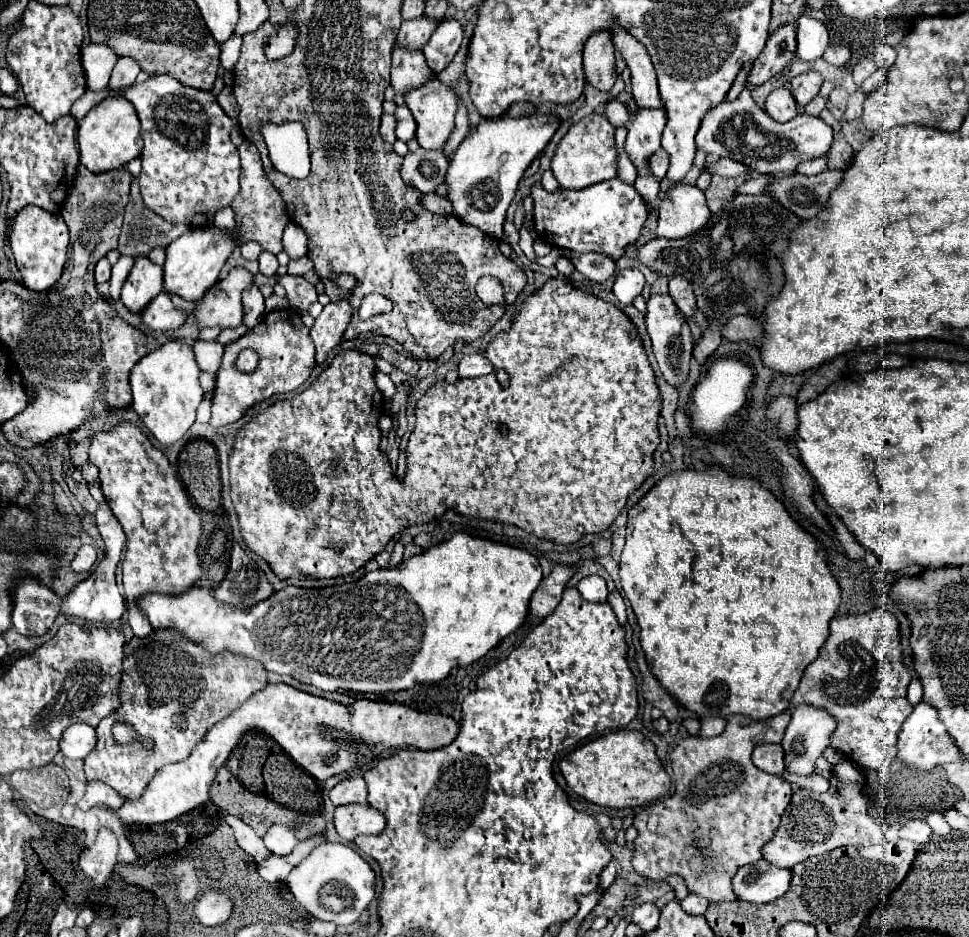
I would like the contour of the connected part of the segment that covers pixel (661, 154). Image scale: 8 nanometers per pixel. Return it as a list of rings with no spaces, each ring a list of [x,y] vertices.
[[[661,148],[661,150],[657,150],[657,152],[653,154],[653,158],[651,158],[651,170],[653,170],[653,176],[661,182],[663,176],[665,176],[665,172],[667,172],[667,168],[669,168],[669,154]]]

